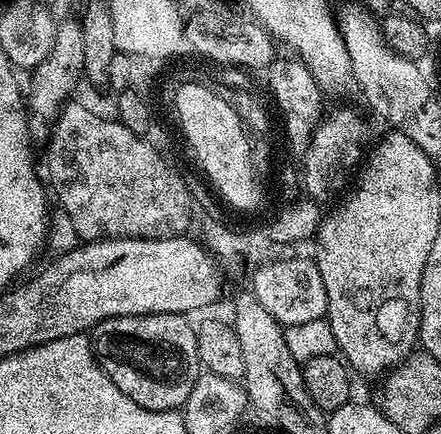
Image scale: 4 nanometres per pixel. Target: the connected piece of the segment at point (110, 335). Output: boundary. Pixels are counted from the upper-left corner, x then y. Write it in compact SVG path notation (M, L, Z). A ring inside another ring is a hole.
M131 314L125 318L107 318L94 328L92 350L106 376L110 376L134 404L147 410L179 411L202 373L196 330L188 321L182 314Z

